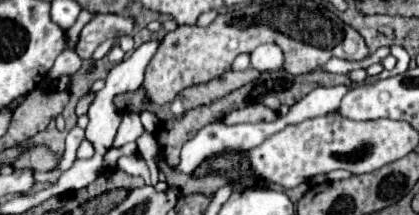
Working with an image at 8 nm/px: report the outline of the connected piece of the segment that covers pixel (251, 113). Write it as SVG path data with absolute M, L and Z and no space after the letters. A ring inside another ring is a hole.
M250 104L242 110L230 112L222 122L224 124L240 124L240 122L272 122L278 118L278 112L266 108L264 104Z

